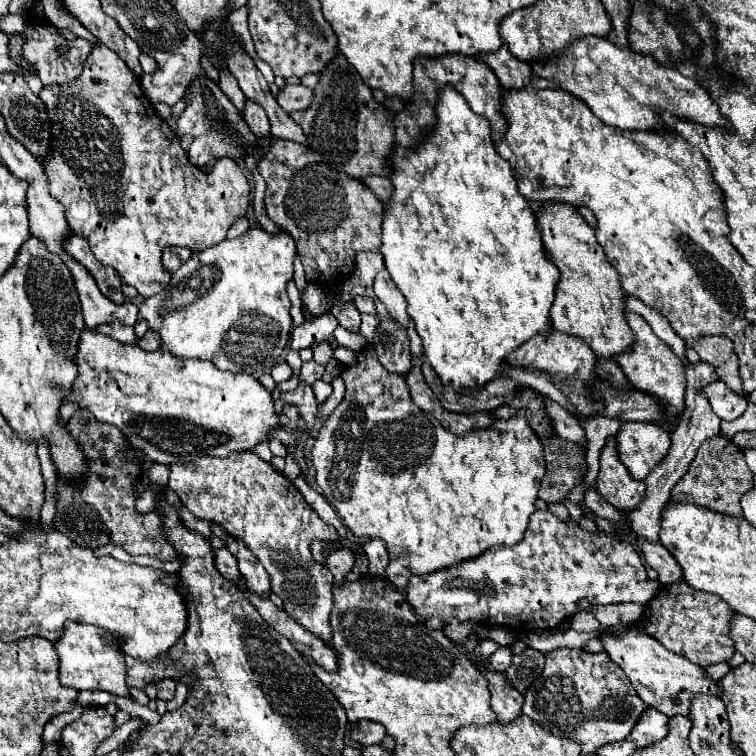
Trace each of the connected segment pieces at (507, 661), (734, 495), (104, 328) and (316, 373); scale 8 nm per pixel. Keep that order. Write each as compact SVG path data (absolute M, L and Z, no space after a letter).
M503 645L503 647L499 647L499 649L489 657L487 669L491 669L491 671L505 671L505 669L511 665L511 659L513 659L513 649L511 649L511 645Z
M715 435L707 441L703 441L703 445L697 451L697 457L689 465L689 471L673 487L671 499L683 501L683 503L693 503L693 505L703 505L703 507L709 507L719 513L741 517L743 513L739 507L739 499L751 487L753 487L753 475L751 475L751 469L747 467L747 463L741 461L741 447L723 435Z
M123 323L101 325L101 327L97 327L97 331L103 333L103 335L109 335L111 339L115 339L115 341L119 341L119 343L127 343L127 345L133 345L133 343L139 341L137 335L135 335L135 331L133 331L133 327L127 327L127 325L123 325Z
M315 361L303 363L301 373L299 373L299 381L301 381L301 383L309 383L309 385L313 385L317 379L321 379L323 371L325 371L325 367L323 367L323 365L317 365Z

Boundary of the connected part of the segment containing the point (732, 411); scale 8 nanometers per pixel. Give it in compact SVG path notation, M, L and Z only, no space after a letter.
M723 381L709 383L709 387L703 389L703 393L707 395L707 399L711 403L711 409L715 411L715 415L719 415L719 419L733 421L733 419L741 417L743 411L747 409L745 395L733 393Z

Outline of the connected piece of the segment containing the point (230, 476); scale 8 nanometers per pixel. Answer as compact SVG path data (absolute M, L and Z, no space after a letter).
M235 453L227 457L201 457L197 461L189 463L175 463L171 465L169 475L169 487L181 497L185 507L199 519L205 519L209 523L221 525L231 537L239 537L245 541L245 545L255 553L259 563L265 567L265 571L271 577L271 589L277 593L283 603L285 611L301 623L305 629L309 629L315 637L329 641L331 639L331 627L329 627L329 613L331 613L331 587L333 587L333 575L331 571L315 563L309 551L309 543L313 539L339 539L333 525L327 525L303 499L303 495L293 487L293 483L271 467L271 463L259 459L253 453Z

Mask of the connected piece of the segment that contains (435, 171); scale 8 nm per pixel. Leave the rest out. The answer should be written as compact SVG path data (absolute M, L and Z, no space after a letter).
M443 87L439 91L439 107L435 107L435 131L419 143L419 147L411 151L403 151L403 147L395 147L395 155L391 155L391 175L393 183L393 193L385 201L385 213L383 213L383 243L381 243L381 253L385 259L385 269L391 273L393 283L397 289L405 295L407 299L407 313L413 319L419 337L423 339L425 355L439 379L447 385L453 385L455 391L473 391L493 377L499 375L499 365L505 361L505 357L517 349L523 341L531 339L537 333L547 333L551 327L549 319L549 307L553 303L553 291L559 281L559 269L547 261L547 255L541 245L541 235L535 225L535 211L531 209L529 201L519 195L515 177L511 175L509 163L501 159L501 155L495 151L493 141L491 141L491 127L487 125L487 119L481 119L475 115L469 107L467 101L453 89L453 87Z

